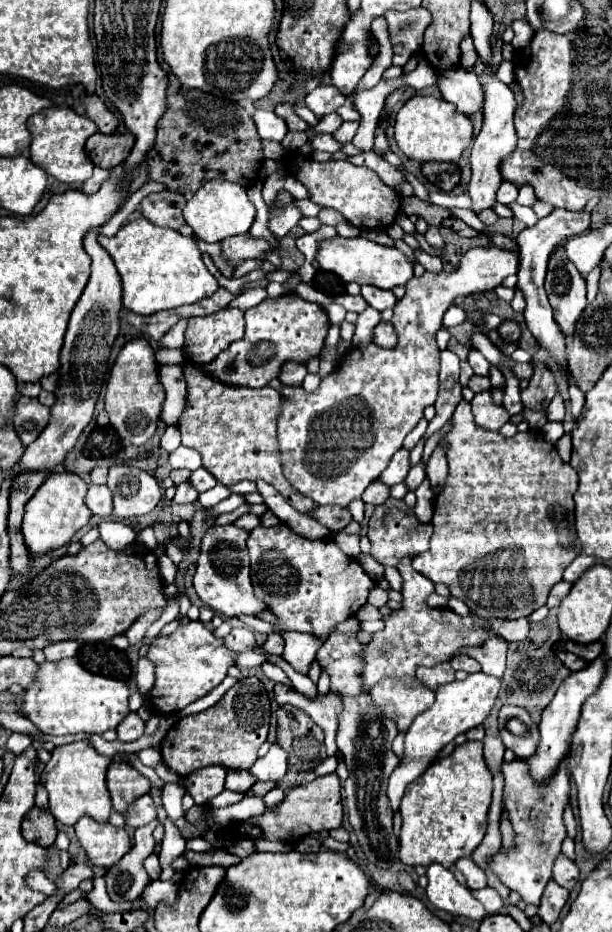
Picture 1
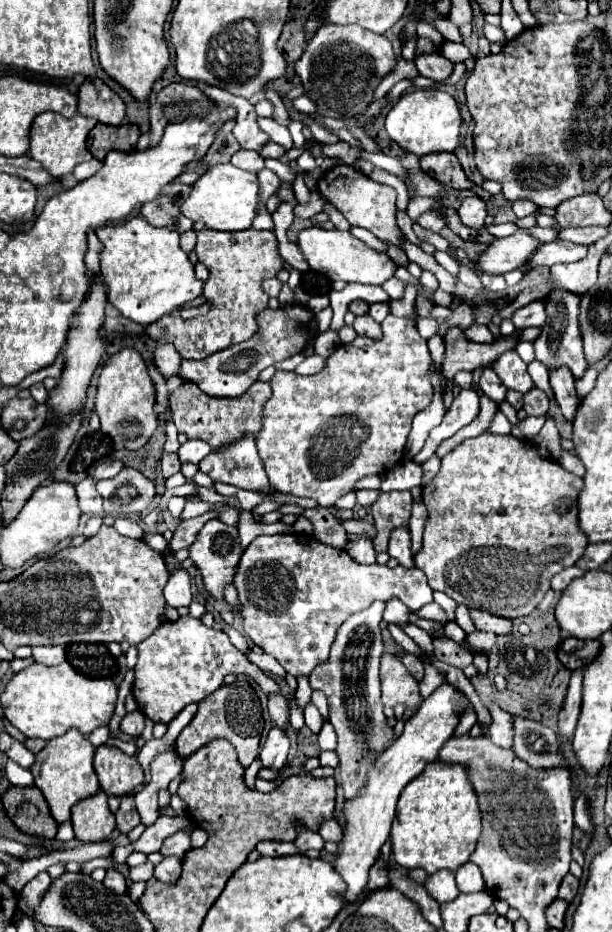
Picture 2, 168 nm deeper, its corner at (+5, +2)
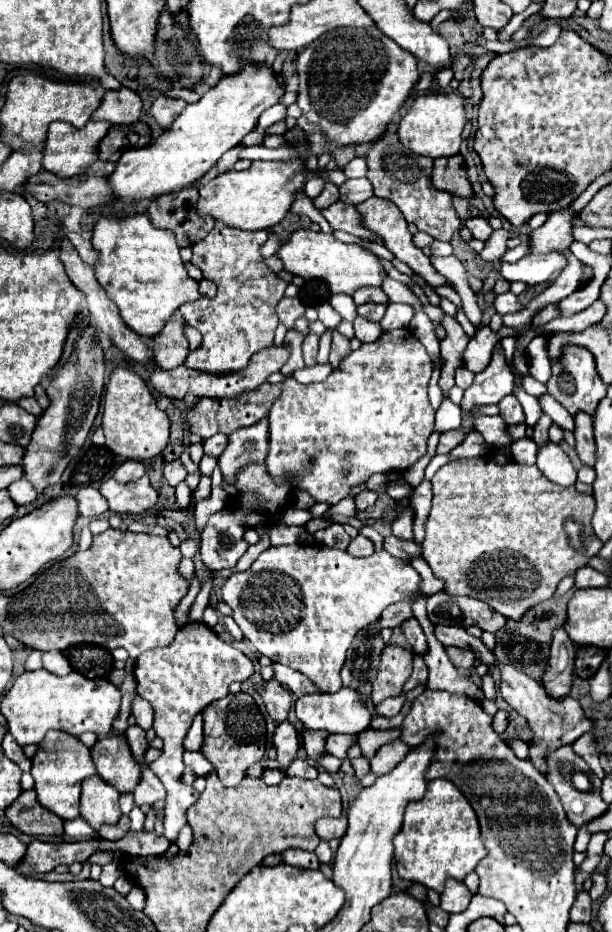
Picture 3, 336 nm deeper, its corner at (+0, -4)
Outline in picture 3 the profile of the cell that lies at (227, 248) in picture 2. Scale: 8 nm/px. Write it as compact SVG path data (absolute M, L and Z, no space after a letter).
M217 221L215 229L191 247L191 263L201 269L203 279L211 279L217 285L217 297L203 297L179 307L183 319L203 335L203 345L187 357L187 367L211 375L229 375L247 367L253 353L273 345L273 335L279 325L275 307L283 299L287 283L265 265L259 253L265 241L267 231L241 231Z

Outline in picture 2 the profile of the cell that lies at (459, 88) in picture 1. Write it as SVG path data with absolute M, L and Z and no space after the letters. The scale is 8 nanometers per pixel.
M436 51L426 53L426 55L416 55L416 67L418 67L418 73L422 77L428 77L436 83L446 81L452 75L452 69L454 69L454 65Z

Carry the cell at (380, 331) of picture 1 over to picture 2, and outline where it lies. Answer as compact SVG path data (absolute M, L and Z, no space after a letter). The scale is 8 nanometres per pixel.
M362 315L362 317L356 317L354 321L354 329L360 337L370 337L370 339L380 339L382 337L382 329L380 329L380 323L376 323L372 317L368 315Z

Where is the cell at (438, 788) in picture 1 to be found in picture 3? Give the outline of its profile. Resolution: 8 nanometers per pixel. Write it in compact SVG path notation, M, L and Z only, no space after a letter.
M445 779L429 781L425 797L407 805L403 827L395 835L393 843L393 859L399 877L405 881L421 883L437 893L443 891L445 879L453 877L457 881L463 881L465 875L469 875L487 855L473 807L465 799L465 795L461 795L461 791Z

